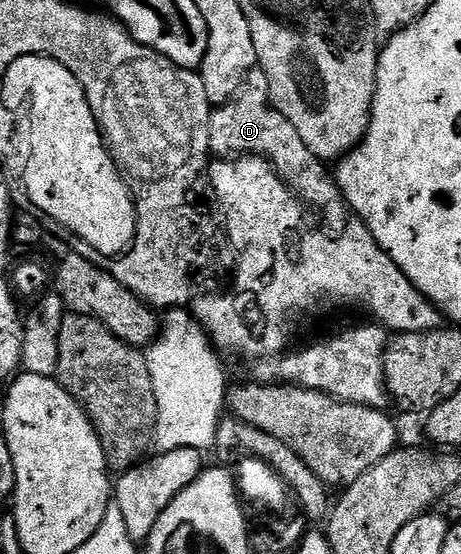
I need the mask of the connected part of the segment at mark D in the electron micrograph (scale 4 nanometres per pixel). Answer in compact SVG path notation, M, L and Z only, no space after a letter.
M256 66L247 76L247 81L239 93L227 104L218 105L211 113L209 122L209 142L212 153L219 158L238 158L240 156L261 156L274 166L287 187L308 205L323 206L340 199L339 185L329 171L328 165L319 160L301 142L301 134L293 130L289 118L280 114L271 105L269 78Z

